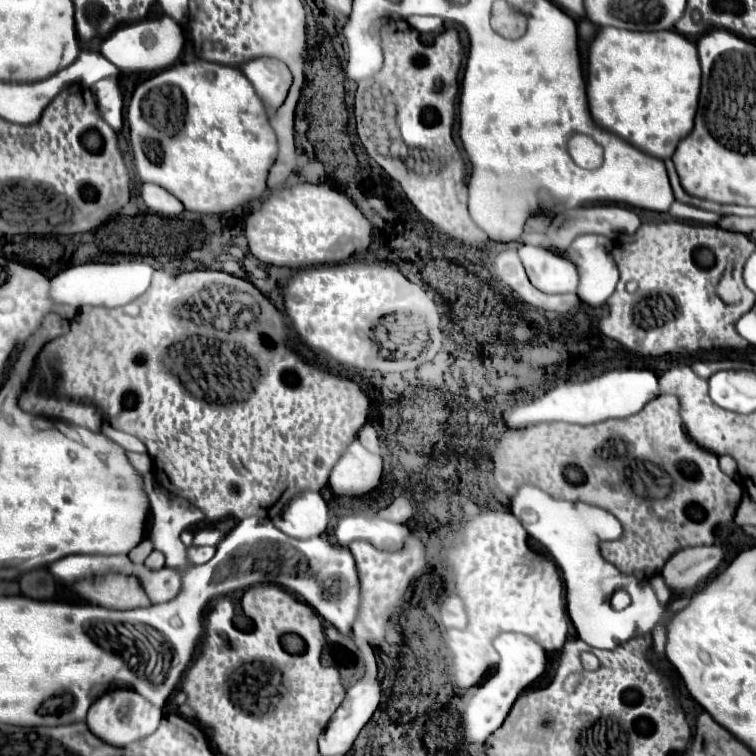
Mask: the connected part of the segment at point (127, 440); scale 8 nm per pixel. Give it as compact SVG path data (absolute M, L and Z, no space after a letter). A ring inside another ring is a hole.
M103 422L101 427L101 432L106 437L116 442L127 451L136 452L136 453L147 452L145 445L141 441L139 441L133 436L124 434L114 429L109 423Z

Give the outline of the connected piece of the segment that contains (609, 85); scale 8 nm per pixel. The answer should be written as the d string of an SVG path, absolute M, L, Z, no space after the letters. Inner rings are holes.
M600 28L598 36L594 38L594 42L590 46L590 54L588 54L588 104L590 104L590 112L592 112L594 122L598 126L602 126L604 130L610 130L610 132L618 134L624 140L632 140L632 146L640 148L642 152L646 152L650 156L656 156L660 160L670 158L674 154L678 142L692 132L694 116L696 116L696 108L698 108L698 92L700 92L698 48L696 48L696 42L694 40L688 40L680 32L674 32L674 30L662 30L662 32L630 32L630 30L618 30L618 28Z

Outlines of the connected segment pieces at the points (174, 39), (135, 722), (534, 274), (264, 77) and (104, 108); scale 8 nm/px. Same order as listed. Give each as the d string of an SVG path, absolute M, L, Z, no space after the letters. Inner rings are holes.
M170 16L140 20L114 30L104 42L100 52L120 68L120 72L160 72L174 66L182 54L182 28Z
M112 690L90 706L86 724L90 732L94 732L94 736L98 736L100 740L106 740L106 744L124 748L134 740L144 740L146 736L150 736L158 728L160 718L162 712L156 706L152 706L148 700L144 700L140 694L132 690Z
M518 246L530 282L546 294L568 294L578 288L578 270L570 260L538 246Z
M256 58L240 66L244 76L254 84L256 94L268 106L282 106L292 86L292 76L286 64L276 58Z
M116 77L105 78L96 83L95 97L102 118L114 128L122 128L122 94Z

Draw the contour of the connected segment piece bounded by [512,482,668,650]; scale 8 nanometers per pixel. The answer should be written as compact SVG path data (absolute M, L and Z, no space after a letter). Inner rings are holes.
M524 482L512 498L512 514L522 522L526 532L536 538L554 558L562 570L564 584L568 586L566 608L568 616L578 632L578 638L592 648L614 650L630 638L652 634L654 624L662 620L668 610L656 598L656 592L648 582L640 582L634 576L622 574L614 564L606 562L600 554L600 544L622 536L622 524L614 514L604 508L590 506L584 502L556 500L534 484ZM624 588L632 596L632 604L624 610L610 606L612 594Z

